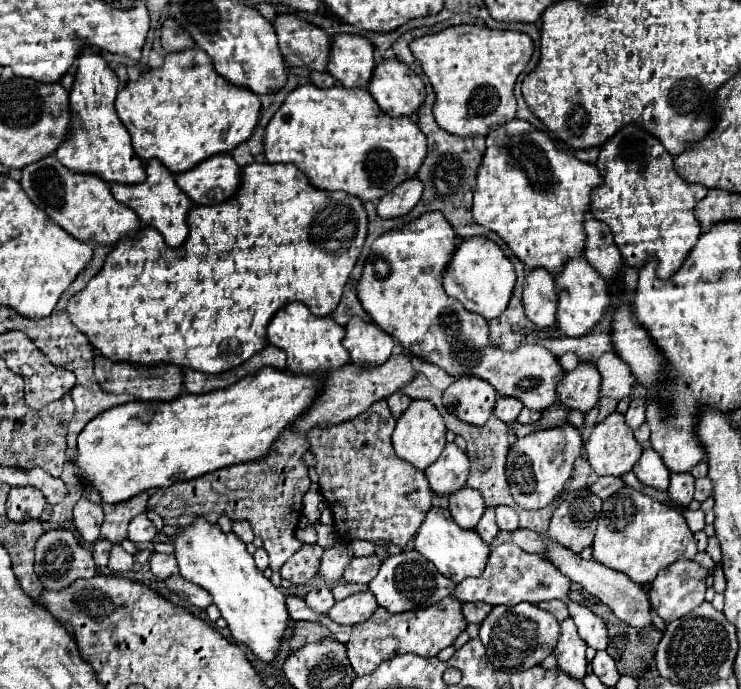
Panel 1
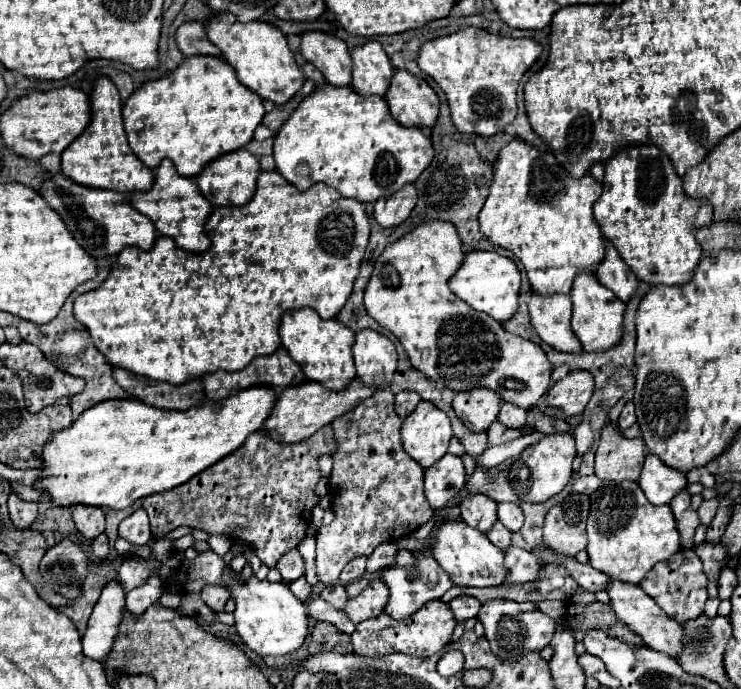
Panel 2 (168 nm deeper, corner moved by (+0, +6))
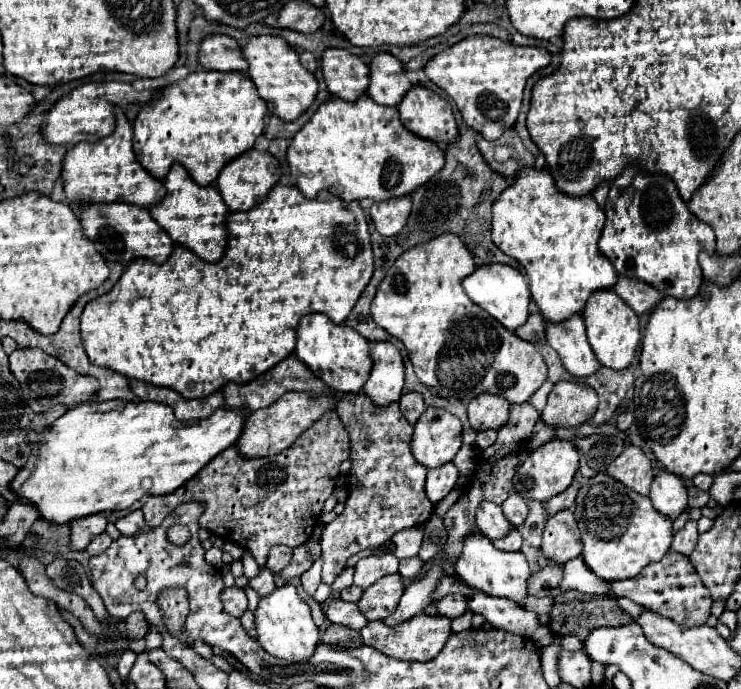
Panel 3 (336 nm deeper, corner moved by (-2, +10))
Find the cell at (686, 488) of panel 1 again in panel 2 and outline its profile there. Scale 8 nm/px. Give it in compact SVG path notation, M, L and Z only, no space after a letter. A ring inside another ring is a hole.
M681 491L673 501L671 501L671 511L677 521L677 531L681 537L681 549L691 549L693 547L693 533L699 527L699 517L697 513L689 507L691 495L687 491Z

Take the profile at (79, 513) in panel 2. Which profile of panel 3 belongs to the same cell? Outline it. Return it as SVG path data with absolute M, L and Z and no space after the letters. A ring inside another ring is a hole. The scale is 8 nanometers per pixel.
M105 513L71 521L71 545L73 549L85 549L93 537L103 533L107 527Z

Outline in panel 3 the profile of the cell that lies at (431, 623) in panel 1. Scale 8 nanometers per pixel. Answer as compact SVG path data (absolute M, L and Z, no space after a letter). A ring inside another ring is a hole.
M419 613L407 621L403 621L401 625L385 625L383 621L369 621L363 629L361 629L361 637L365 645L375 647L377 651L381 651L383 655L395 657L395 659L405 659L405 661L431 661L433 657L439 655L439 651L443 649L445 641L451 635L451 619L445 615L427 615L427 613Z

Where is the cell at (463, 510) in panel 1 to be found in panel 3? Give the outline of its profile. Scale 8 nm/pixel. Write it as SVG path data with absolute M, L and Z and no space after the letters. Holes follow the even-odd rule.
M483 501L477 509L477 529L493 539L499 539L507 535L507 529L511 529L511 523L505 519L501 507L491 501Z

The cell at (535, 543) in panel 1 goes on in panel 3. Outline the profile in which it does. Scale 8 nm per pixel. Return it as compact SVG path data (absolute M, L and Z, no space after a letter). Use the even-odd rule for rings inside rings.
M667 551L661 561L647 565L637 577L627 581L609 581L607 585L615 597L627 597L659 615L673 619L679 625L703 625L711 613L713 599L707 593L707 587L699 581L691 559L675 551Z

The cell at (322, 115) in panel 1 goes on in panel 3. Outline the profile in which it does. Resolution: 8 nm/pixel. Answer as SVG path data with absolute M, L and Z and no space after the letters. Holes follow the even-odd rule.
M367 95L353 103L331 97L295 133L287 149L287 163L307 199L327 189L345 201L385 201L409 195L429 181L443 167L443 151L437 143L405 129L395 107L379 105Z

